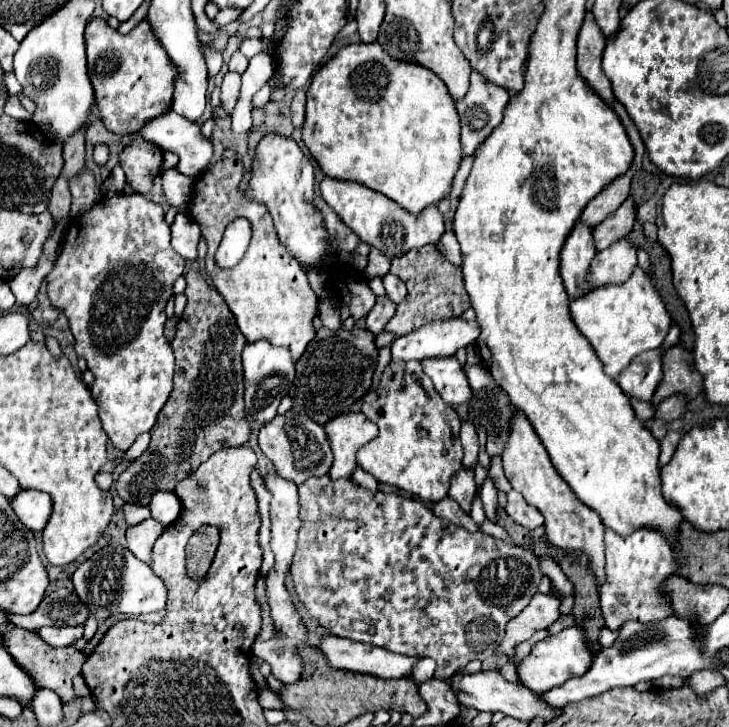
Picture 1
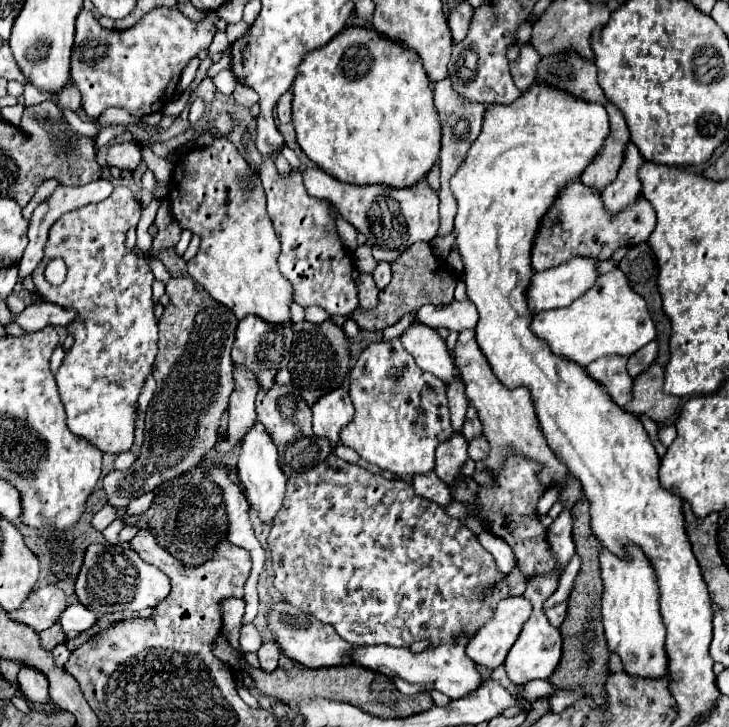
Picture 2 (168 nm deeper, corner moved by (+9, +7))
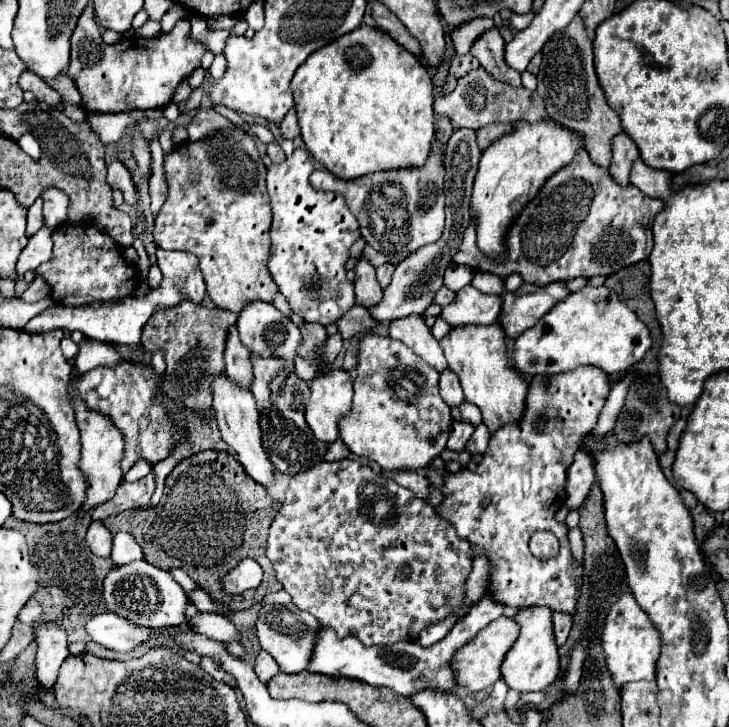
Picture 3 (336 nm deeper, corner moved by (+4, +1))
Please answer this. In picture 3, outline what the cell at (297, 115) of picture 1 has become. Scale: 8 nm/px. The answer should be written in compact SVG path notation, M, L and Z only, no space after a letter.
M291 108L287 114L285 114L285 118L283 118L283 122L279 124L279 130L281 130L281 134L285 136L285 138L295 138L295 136L299 136L299 122L297 122L297 116L295 116L295 108Z

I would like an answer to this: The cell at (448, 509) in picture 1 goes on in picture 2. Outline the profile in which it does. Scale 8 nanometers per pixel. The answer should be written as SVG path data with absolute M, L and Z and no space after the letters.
M428 472L422 476L412 476L412 486L418 492L418 496L432 500L440 506L446 506L452 500L448 486L434 472Z

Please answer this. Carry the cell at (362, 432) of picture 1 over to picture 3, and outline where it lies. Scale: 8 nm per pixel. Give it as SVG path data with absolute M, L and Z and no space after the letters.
M331 370L313 380L305 418L315 438L321 442L335 442L339 438L339 418L351 412L351 400L353 382L345 370Z

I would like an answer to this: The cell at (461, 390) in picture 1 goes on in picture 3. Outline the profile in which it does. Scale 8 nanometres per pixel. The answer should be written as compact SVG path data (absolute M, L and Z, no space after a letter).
M411 314L407 318L393 320L389 324L389 336L409 346L419 358L423 358L427 364L431 364L437 372L443 372L447 368L447 360L443 356L439 340L431 334L431 328L425 324L425 320L417 314Z

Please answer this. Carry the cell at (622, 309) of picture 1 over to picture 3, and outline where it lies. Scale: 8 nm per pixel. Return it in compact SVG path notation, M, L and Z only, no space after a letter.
M585 286L547 312L533 328L525 330L513 352L513 366L523 374L561 374L583 364L595 364L607 374L619 374L637 364L651 348L649 328L627 308L619 294L607 286Z

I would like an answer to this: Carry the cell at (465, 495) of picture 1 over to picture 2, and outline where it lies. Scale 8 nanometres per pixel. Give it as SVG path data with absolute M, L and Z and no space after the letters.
M452 432L452 436L436 448L436 468L434 468L434 472L446 484L454 482L454 478L462 470L462 464L468 460L466 448L468 448L468 442L462 436L462 432Z

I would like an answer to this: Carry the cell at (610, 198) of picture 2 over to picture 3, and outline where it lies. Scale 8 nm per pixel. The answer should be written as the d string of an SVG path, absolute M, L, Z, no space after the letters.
M625 132L615 136L615 140L613 140L613 162L611 162L609 174L623 188L631 184L629 182L629 172L631 172L631 166L633 166L635 158L639 158L639 150L637 150L635 142Z

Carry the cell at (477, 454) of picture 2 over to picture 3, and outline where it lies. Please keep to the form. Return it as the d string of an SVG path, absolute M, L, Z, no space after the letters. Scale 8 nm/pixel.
M479 424L479 426L475 428L475 432L473 432L473 436L471 436L469 442L467 442L467 450L469 450L471 454L483 454L483 452L487 450L487 446L489 446L489 438L491 438L491 434L489 434L487 426Z

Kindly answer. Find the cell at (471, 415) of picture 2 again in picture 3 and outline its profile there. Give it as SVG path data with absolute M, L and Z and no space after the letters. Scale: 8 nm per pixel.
M463 402L463 406L459 406L459 408L451 408L451 416L453 416L453 420L471 422L473 426L479 426L479 422L481 422L481 410L469 402Z

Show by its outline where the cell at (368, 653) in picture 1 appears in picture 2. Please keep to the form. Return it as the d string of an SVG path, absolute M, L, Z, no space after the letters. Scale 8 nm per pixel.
M276 602L268 608L268 630L272 632L274 642L280 646L284 656L288 656L290 660L294 660L306 668L340 666L340 664L350 662L350 660L346 660L346 652L352 646L346 644L346 640L342 640L334 632L334 628L330 628L328 624L322 624L308 612L302 612L300 608L292 606L288 602Z

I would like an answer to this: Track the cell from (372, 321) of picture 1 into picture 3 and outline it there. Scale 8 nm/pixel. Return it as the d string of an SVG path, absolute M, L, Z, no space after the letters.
M359 258L355 272L357 272L357 278L355 278L357 304L361 304L365 308L377 306L377 302L383 300L383 288L379 286L379 282L375 278L375 268L365 258Z

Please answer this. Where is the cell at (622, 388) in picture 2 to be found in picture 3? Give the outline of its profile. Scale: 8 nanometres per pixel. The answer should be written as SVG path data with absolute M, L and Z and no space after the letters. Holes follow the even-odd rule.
M579 366L567 374L549 376L547 388L545 388L545 378L535 376L531 380L531 392L527 396L523 422L519 426L503 426L491 436L489 448L483 454L483 460L475 472L459 470L457 474L447 474L443 486L445 502L437 512L455 526L461 538L467 538L471 542L477 554L485 552L493 562L493 572L491 572L493 600L515 608L549 606L553 612L557 610L569 614L575 612L583 568L573 560L567 542L567 526L555 522L555 512L565 502L565 472L571 466L583 436L595 428L609 392L611 392L609 374L603 374L603 370L599 370L597 366ZM487 496L491 498L489 506L481 506ZM537 530L549 530L559 538L561 544L559 556L545 562L531 556L527 542L531 534Z

